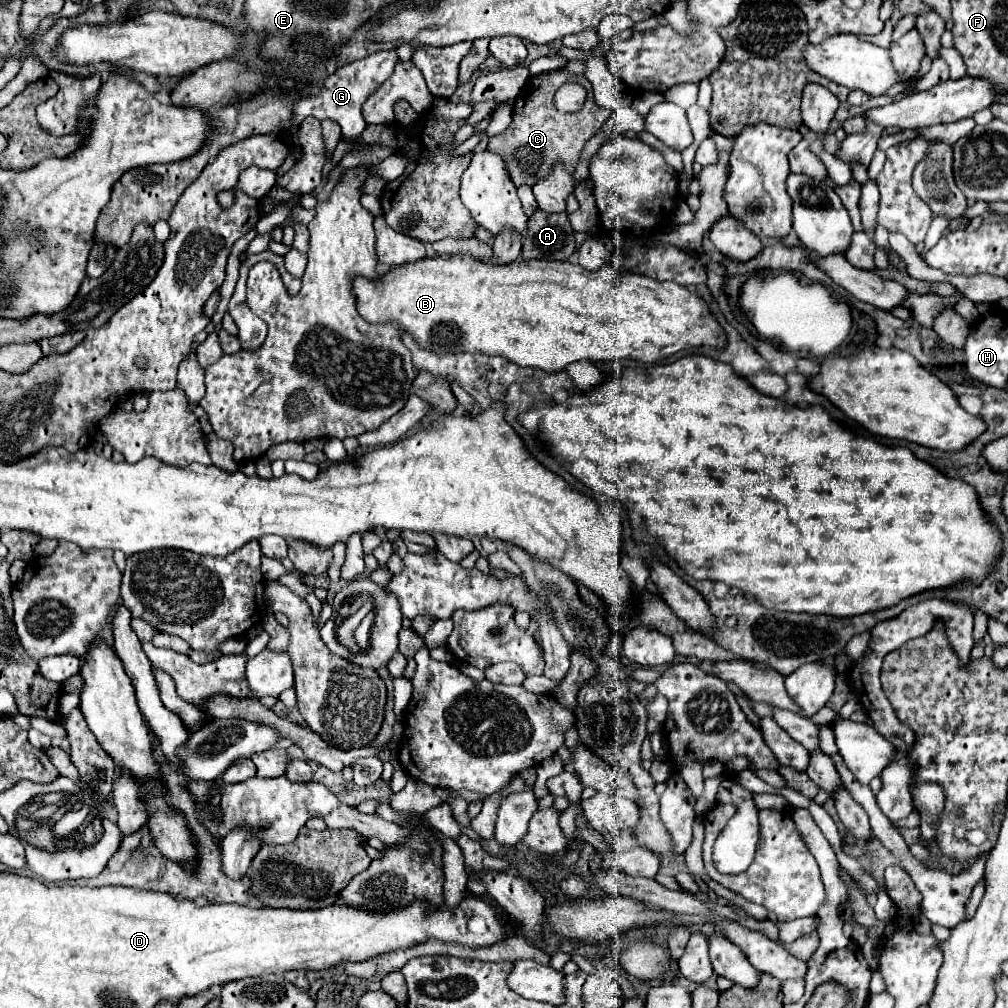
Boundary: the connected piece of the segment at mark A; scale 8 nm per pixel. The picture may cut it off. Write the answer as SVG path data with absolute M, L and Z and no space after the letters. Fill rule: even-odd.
M535 209L535 213L527 219L527 233L523 237L523 259L549 259L549 261L565 261L575 253L575 229L569 223L567 213L543 213Z

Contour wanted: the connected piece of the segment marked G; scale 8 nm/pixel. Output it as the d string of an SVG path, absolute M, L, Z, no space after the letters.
M377 51L365 59L359 59L359 61L353 61L349 65L343 65L339 67L331 77L327 77L323 83L321 83L321 93L317 97L309 97L309 99L303 99L297 103L297 109L293 109L293 125L299 125L303 117L317 117L319 121L323 119L333 119L341 125L343 129L343 137L359 137L359 133L365 129L365 119L363 119L363 113L361 113L361 107L363 103L367 101L369 95L373 95L387 79L389 75L393 73L393 67L399 63L399 57L393 51Z

